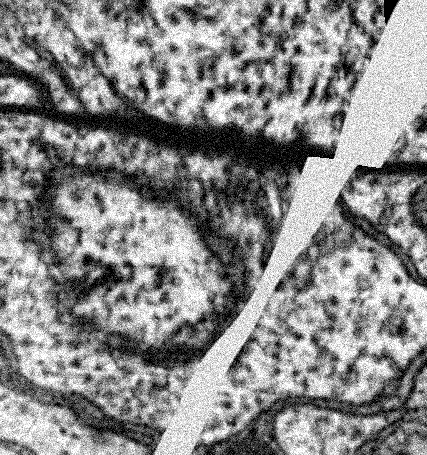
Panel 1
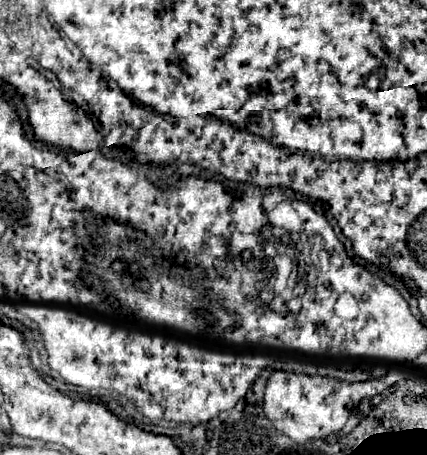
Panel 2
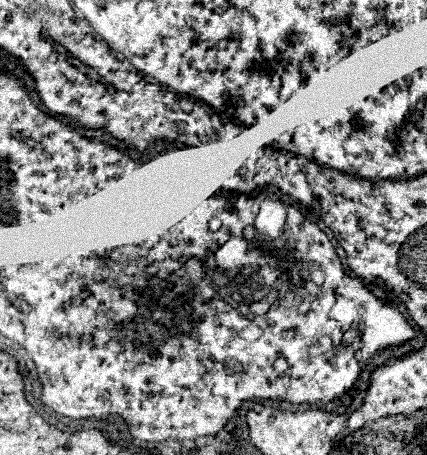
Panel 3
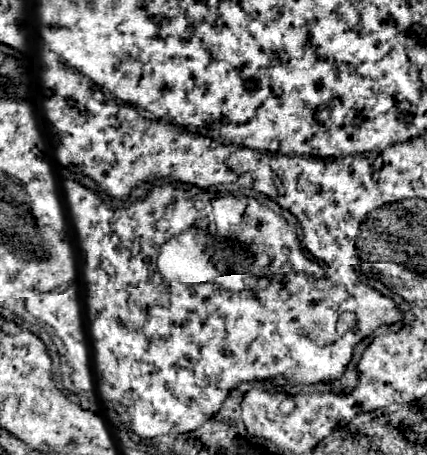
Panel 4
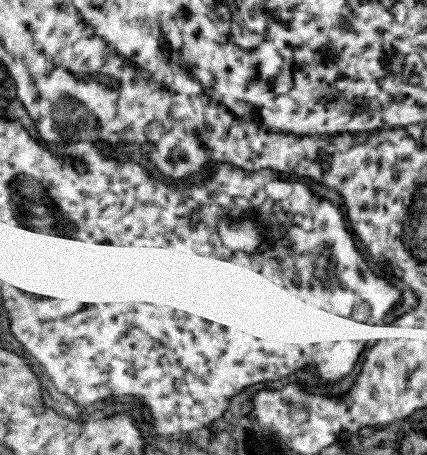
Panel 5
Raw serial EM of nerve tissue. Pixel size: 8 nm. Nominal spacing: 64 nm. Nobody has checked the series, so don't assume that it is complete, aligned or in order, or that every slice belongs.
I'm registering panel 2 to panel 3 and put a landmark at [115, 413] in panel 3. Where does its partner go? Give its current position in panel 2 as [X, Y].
[131, 386]

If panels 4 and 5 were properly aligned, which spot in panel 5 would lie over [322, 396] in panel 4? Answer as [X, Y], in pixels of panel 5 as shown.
[329, 406]

